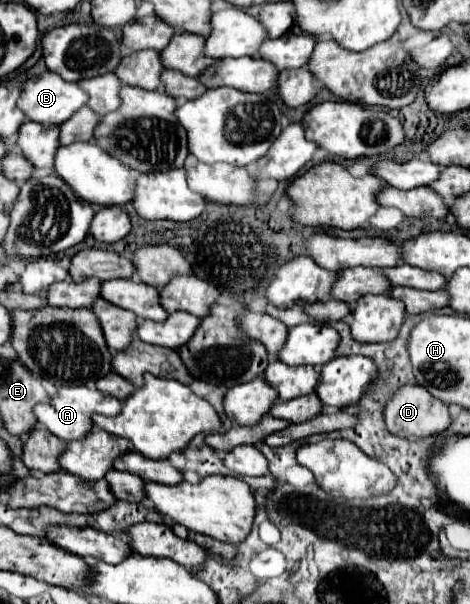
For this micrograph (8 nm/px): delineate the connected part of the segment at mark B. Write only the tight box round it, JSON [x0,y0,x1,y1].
[19,72,89,124]

